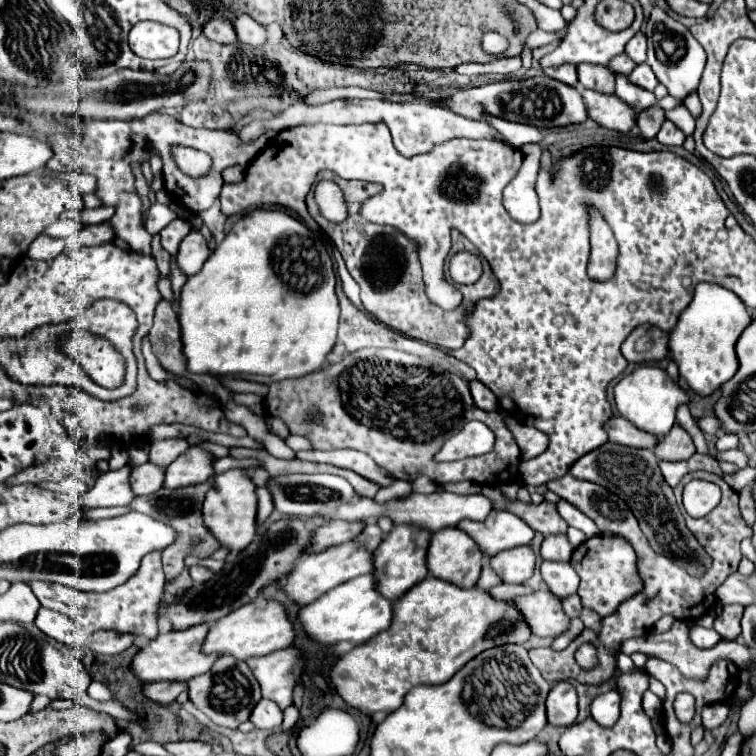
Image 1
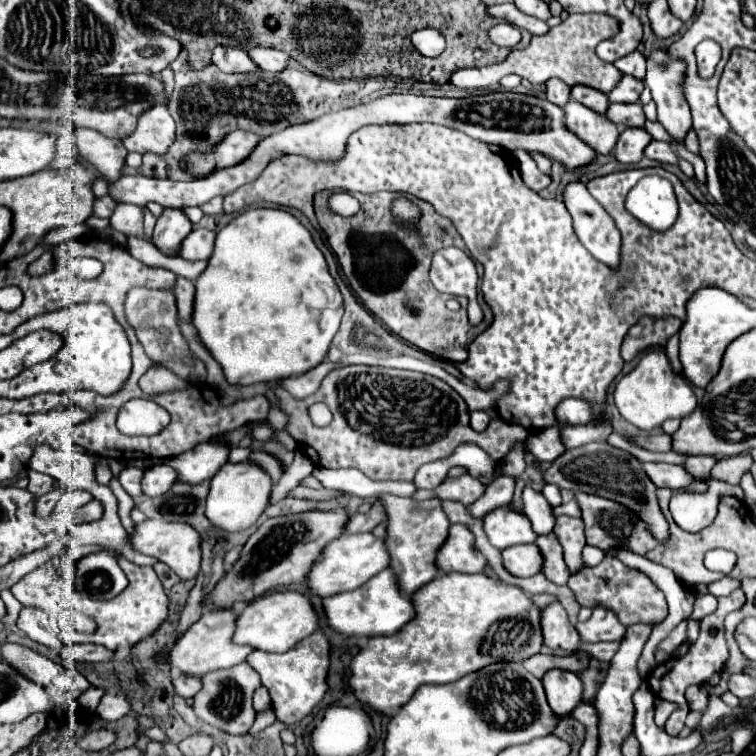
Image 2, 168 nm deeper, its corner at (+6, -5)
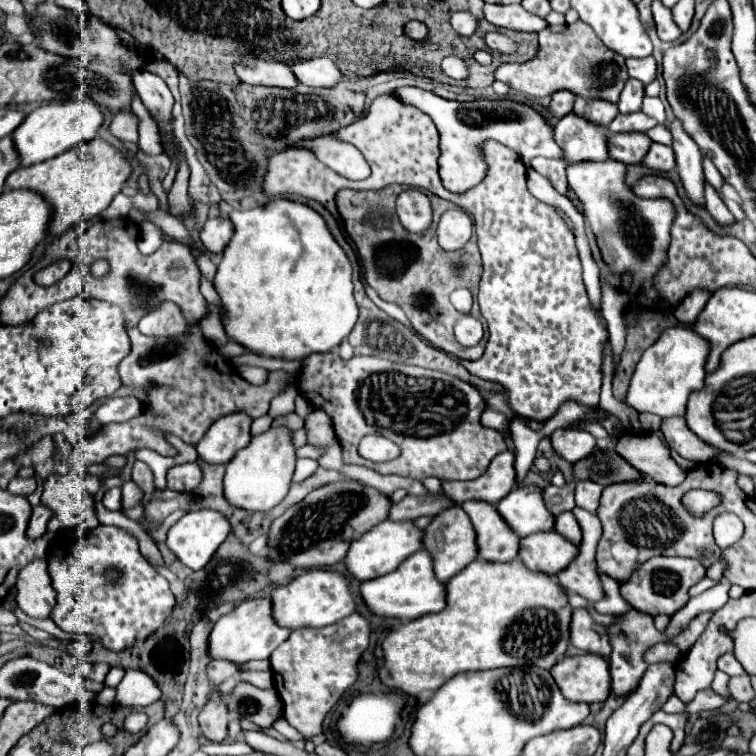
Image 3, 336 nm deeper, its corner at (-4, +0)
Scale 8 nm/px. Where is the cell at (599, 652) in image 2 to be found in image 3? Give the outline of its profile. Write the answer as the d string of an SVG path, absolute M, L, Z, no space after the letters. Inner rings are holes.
M576 608L572 612L570 644L584 652L592 652L592 654L600 654L600 656L610 656L610 652L612 652L604 626L592 622L590 614L584 608Z

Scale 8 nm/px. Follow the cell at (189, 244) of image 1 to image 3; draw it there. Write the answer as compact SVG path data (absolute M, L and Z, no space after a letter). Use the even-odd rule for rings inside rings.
M220 216L220 218L214 218L214 220L206 220L204 228L200 230L200 242L202 242L204 250L218 254L226 248L232 234L234 234L234 226L232 226L230 218Z

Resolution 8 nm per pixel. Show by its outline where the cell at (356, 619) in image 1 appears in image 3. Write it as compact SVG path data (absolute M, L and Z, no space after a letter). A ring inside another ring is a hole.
M420 550L408 556L394 572L384 574L380 578L368 580L360 584L360 596L366 608L380 618L398 618L398 620L414 620L424 614L440 612L446 606L444 582L436 580L432 570L432 558L426 550Z

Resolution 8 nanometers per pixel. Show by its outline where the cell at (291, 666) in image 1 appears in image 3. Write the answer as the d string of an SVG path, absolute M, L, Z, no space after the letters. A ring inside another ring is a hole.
M360 614L324 628L300 628L276 648L270 656L274 672L274 688L284 702L286 720L304 736L310 738L322 732L322 720L340 700L340 696L356 682L356 666L362 652L368 648L370 624Z

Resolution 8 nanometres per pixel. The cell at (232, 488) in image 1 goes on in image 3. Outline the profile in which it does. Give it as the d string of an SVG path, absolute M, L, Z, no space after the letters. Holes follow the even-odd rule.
M270 428L264 434L254 436L246 448L236 452L236 456L226 464L224 476L224 498L228 504L234 508L246 508L248 512L270 512L284 500L296 464L294 446L290 440L290 430Z

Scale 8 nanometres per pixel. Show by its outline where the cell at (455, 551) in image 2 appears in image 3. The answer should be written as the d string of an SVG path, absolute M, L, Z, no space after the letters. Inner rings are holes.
M464 502L464 512L470 516L476 530L478 558L488 562L508 562L518 554L520 538L506 526L496 508L486 502Z

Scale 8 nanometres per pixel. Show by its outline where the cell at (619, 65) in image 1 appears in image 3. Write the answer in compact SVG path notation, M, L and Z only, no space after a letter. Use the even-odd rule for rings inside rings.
M582 20L574 24L562 24L562 26L546 26L542 32L538 32L538 54L528 62L506 62L496 68L494 78L508 82L512 88L526 92L528 96L546 96L560 88L572 90L576 96L598 96L610 102L618 102L618 96L624 88L624 82L628 80L628 72L624 66L624 58L612 50L608 50L600 38L584 24ZM606 64L616 66L616 74L610 82L602 78L602 68Z

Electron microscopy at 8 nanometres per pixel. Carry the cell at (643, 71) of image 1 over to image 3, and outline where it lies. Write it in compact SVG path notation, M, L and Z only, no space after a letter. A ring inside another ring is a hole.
M628 80L622 94L620 94L620 100L618 100L618 108L620 112L624 114L630 114L630 112L636 112L642 108L642 98L644 98L644 86L638 82L638 80Z

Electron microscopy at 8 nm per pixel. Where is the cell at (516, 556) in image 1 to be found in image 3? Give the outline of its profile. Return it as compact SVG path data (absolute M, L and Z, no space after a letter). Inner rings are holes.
M550 530L522 538L518 558L532 572L544 572L548 576L554 576L564 570L576 554L578 548L574 544L570 544L558 532Z

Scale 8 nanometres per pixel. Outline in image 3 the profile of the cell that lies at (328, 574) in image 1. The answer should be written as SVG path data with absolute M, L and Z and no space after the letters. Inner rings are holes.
M384 520L382 524L372 526L362 538L358 538L350 544L350 550L344 558L344 566L350 572L350 576L356 578L358 582L374 580L378 576L392 572L402 560L406 560L410 554L418 552L420 548L422 548L422 530L416 528L410 520L406 520L406 522Z

